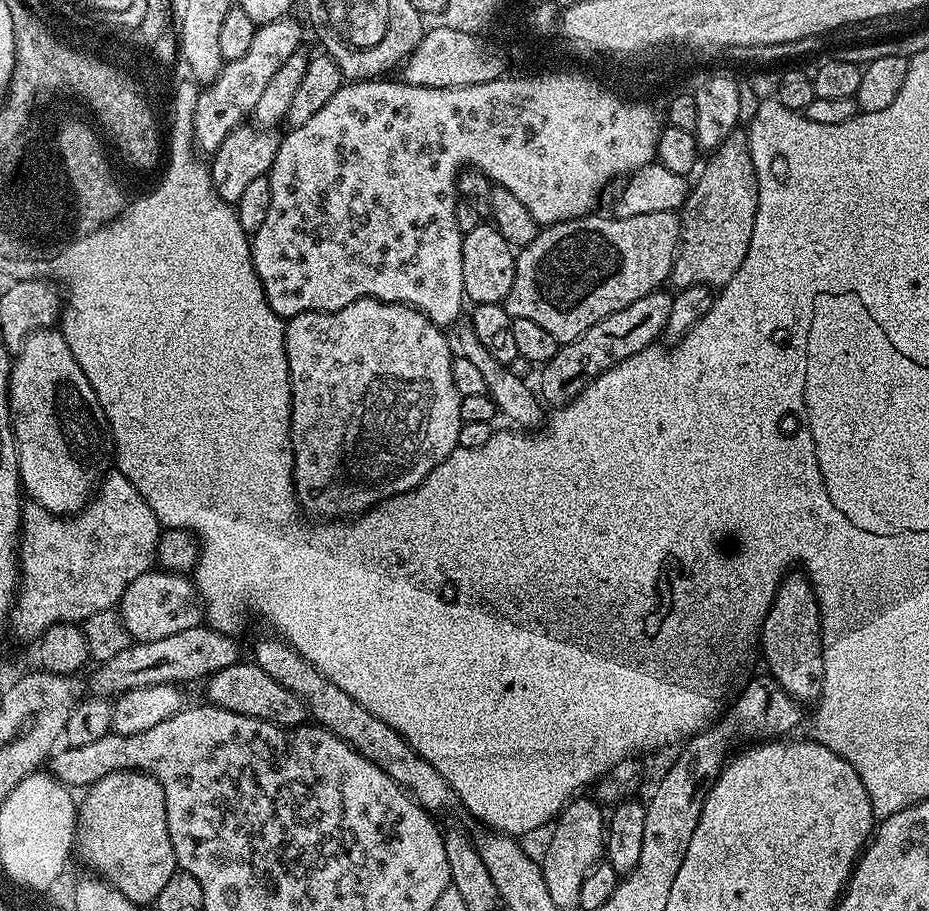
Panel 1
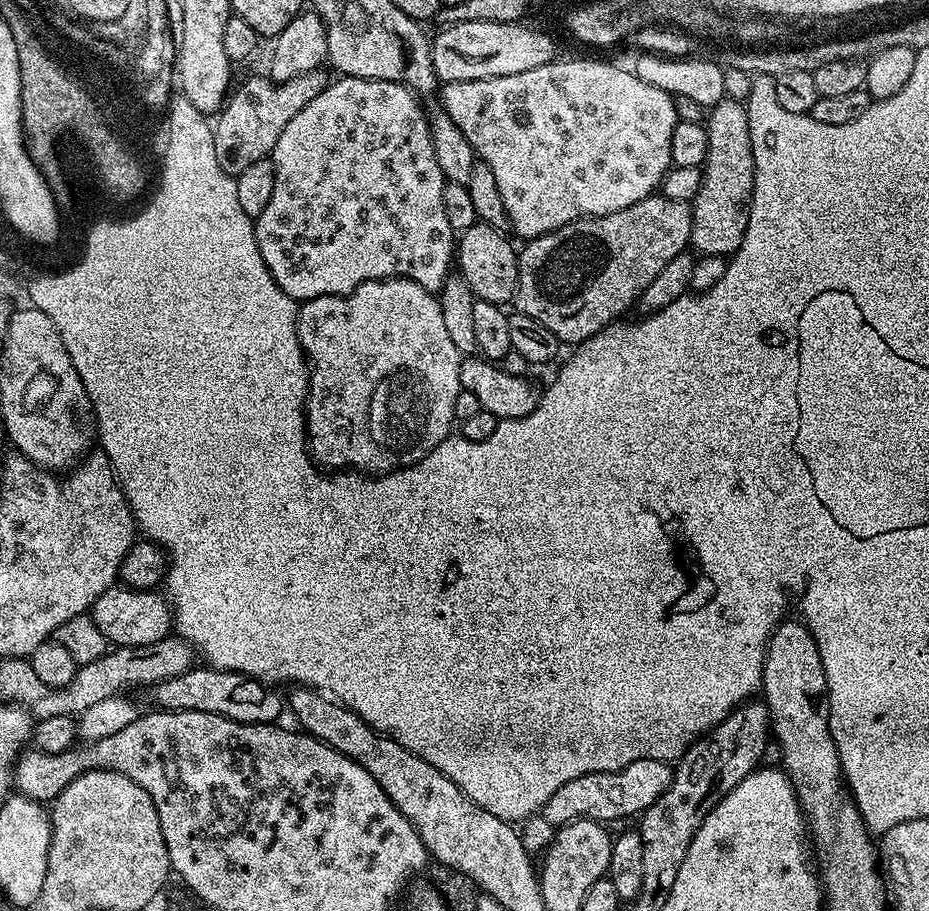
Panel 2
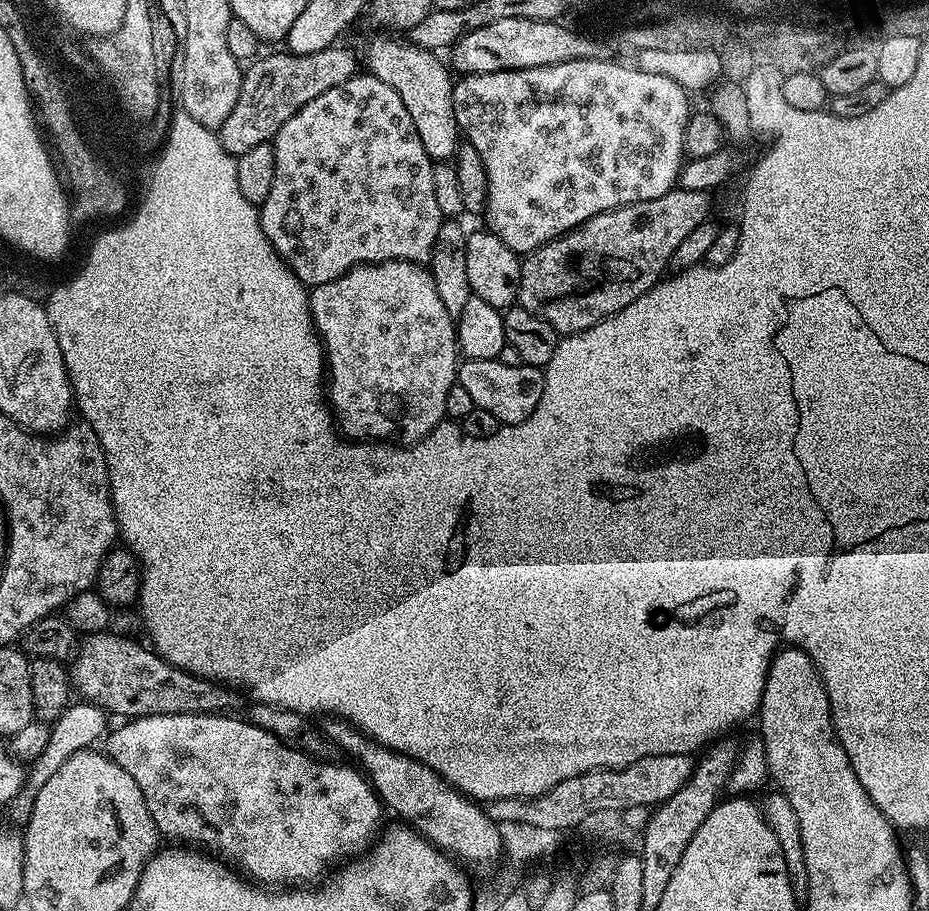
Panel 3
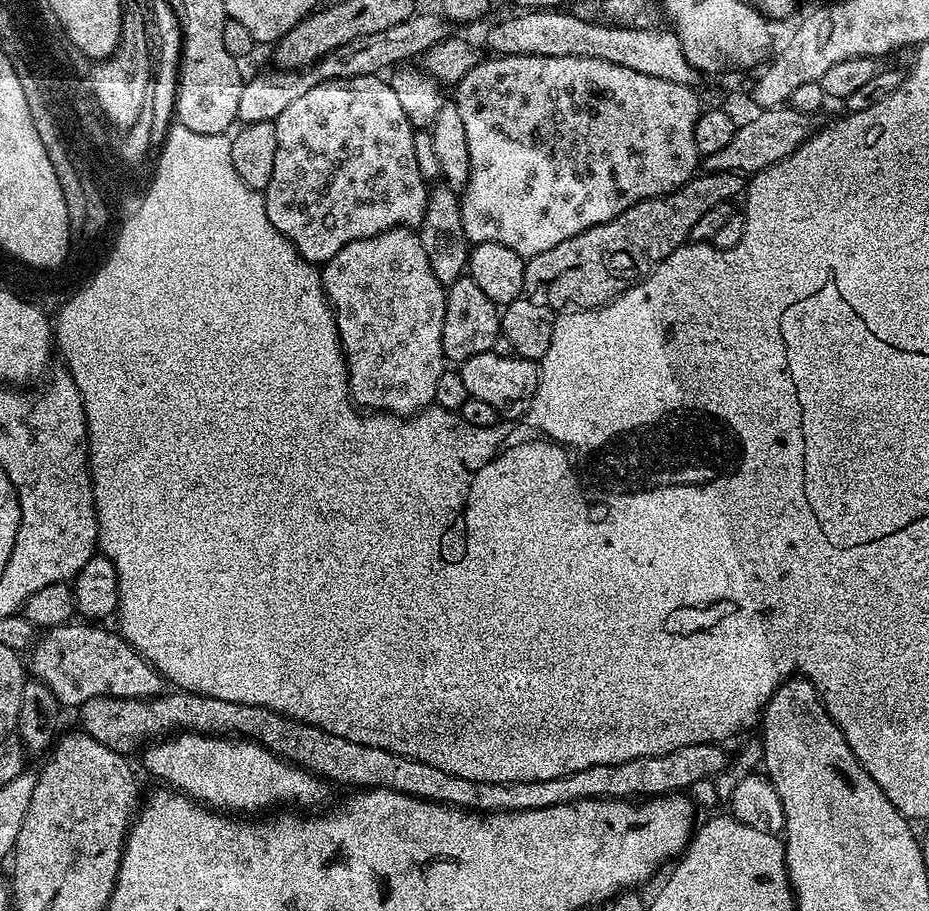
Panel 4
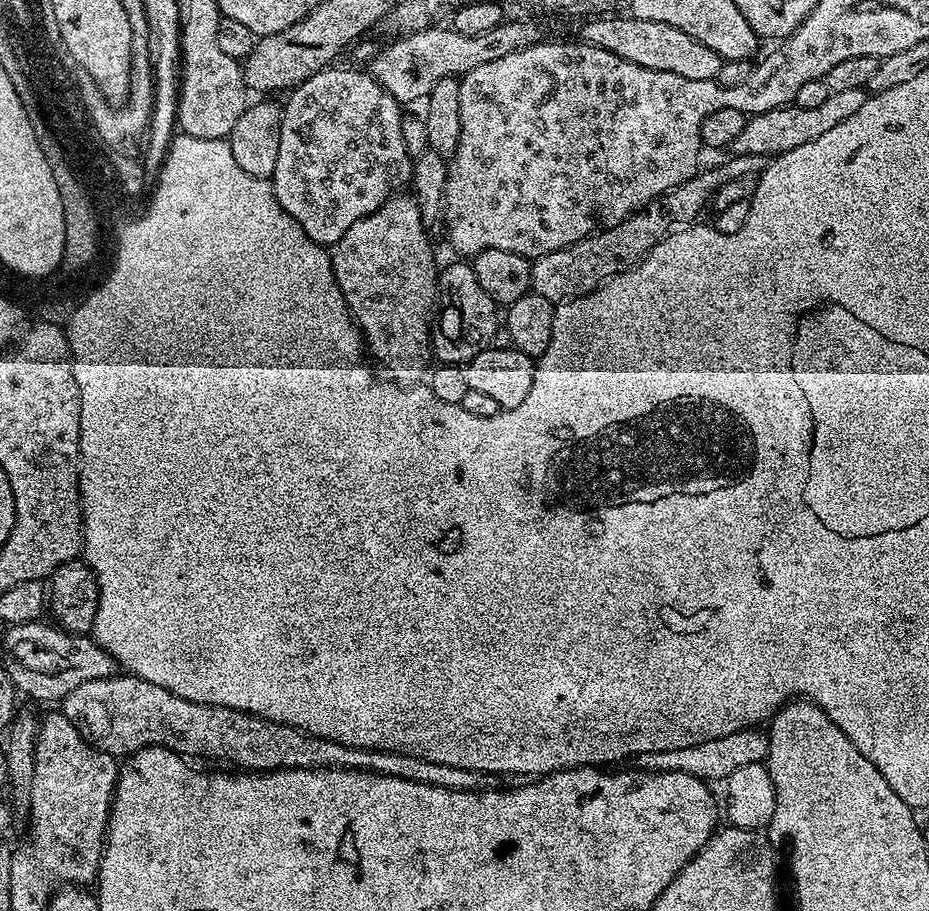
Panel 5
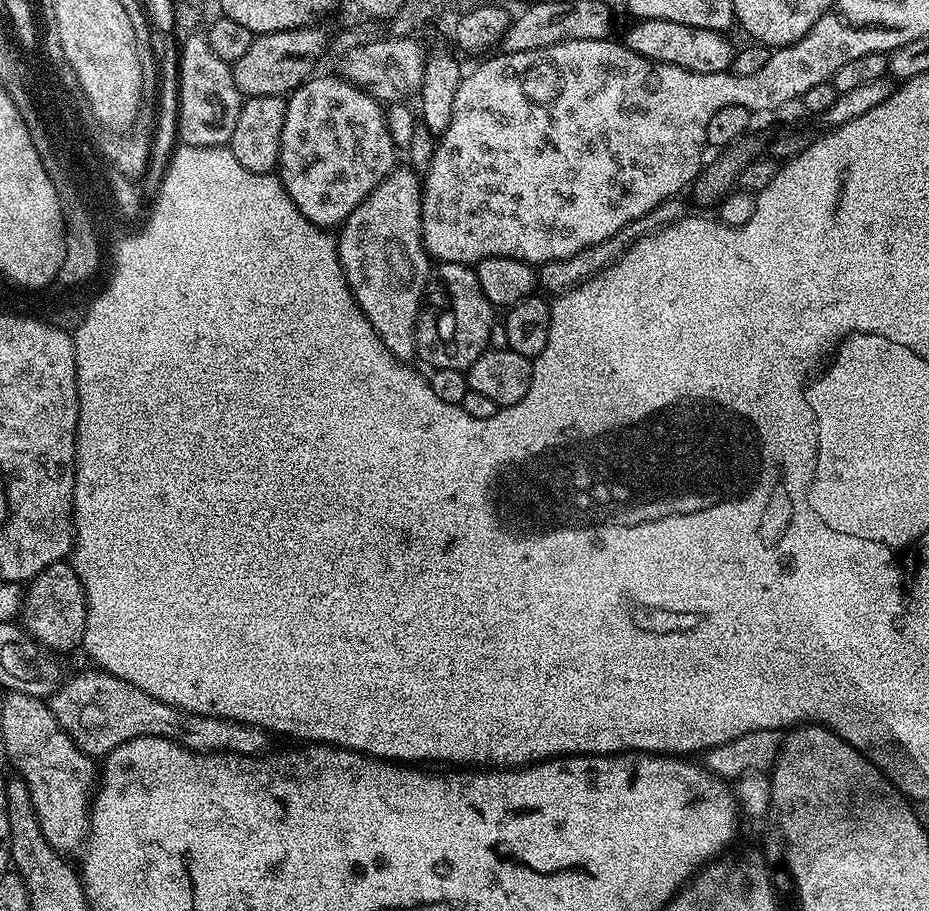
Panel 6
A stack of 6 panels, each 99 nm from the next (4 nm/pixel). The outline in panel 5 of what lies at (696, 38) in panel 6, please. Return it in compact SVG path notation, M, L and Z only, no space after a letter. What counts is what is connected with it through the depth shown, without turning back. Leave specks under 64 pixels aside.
M631 14L610 19L589 19L585 23L588 25L581 30L579 39L585 44L593 44L595 48L610 50L610 54L618 54L618 58L626 58L626 62L646 66L646 70L678 74L678 78L716 79L722 63L719 54L710 46L690 38L690 34L678 30L678 26L666 26L666 22L637 20Z

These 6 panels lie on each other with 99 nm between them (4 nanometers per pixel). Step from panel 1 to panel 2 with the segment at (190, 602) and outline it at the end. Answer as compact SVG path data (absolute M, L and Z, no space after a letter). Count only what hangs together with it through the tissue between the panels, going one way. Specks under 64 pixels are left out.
M113 586L93 602L90 609L92 621L102 630L109 645L122 648L145 648L169 639L174 628L172 609L159 591L138 592L135 588Z

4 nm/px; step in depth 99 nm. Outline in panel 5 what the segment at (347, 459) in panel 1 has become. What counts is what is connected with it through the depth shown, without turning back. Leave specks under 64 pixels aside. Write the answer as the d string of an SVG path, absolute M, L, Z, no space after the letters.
M404 194L391 195L376 212L354 222L342 238L331 245L330 255L336 285L342 290L348 311L360 330L367 355L374 364L376 359L375 367L384 371L385 381L416 386L425 379L430 368L430 337L434 313L438 308L438 263L432 257L432 244L420 217L420 207L411 195L400 195Z

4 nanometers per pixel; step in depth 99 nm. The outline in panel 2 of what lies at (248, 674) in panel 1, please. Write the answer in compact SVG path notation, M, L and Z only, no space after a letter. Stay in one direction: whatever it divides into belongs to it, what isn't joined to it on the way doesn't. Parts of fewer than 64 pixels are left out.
M194 666L174 678L164 680L151 689L156 699L155 707L166 712L205 712L218 714L243 724L270 724L279 721L280 711L285 711L286 700L261 680L241 672L227 672L221 668Z

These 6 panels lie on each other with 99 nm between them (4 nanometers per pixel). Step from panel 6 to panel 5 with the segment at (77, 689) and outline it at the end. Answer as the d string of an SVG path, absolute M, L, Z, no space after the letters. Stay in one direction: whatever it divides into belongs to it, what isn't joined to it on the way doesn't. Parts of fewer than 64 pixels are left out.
M131 674L84 682L78 690L70 690L70 694L64 697L62 711L86 743L99 752L117 758L127 758L150 746L162 746L179 752L185 758L209 756L212 760L233 760L241 764L244 770L357 768L363 772L406 778L410 782L422 782L446 790L475 792L481 787L481 773L474 770L442 766L442 762L430 762L397 752L372 752L369 748L342 746L249 712L178 698L178 694L170 694L170 690L162 690L162 686L154 686L141 676Z

